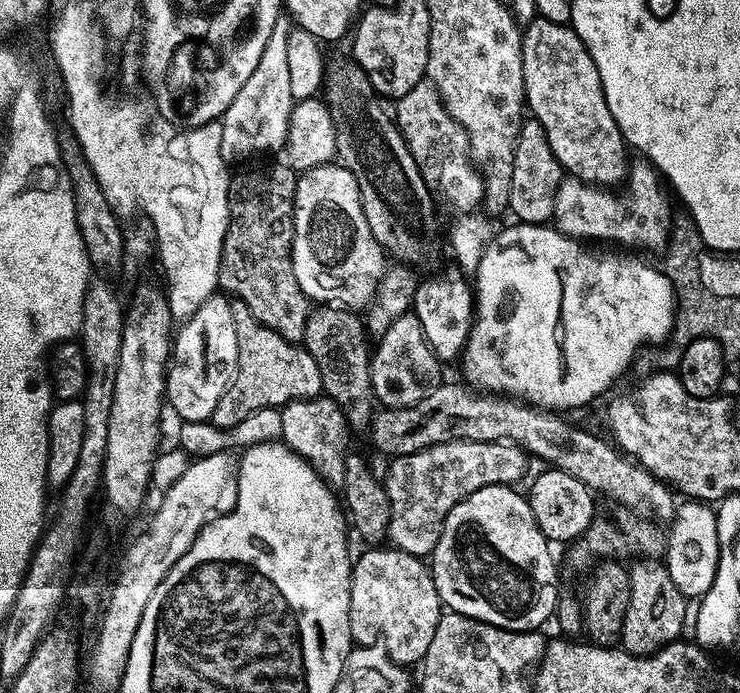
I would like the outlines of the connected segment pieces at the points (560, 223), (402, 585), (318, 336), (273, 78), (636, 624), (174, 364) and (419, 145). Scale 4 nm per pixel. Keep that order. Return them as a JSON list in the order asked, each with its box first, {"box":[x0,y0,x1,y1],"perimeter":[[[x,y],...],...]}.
[{"box":[552,160,674,249],"perimeter":[[[638,160],[629,167],[626,173],[626,179],[623,185],[624,190],[616,194],[613,189],[587,184],[584,180],[575,178],[565,178],[560,182],[560,189],[554,202],[552,211],[552,220],[557,232],[564,236],[573,237],[581,242],[596,242],[592,240],[613,240],[614,243],[631,248],[638,246],[640,248],[659,248],[663,249],[669,242],[670,231],[673,227],[674,207],[670,202],[671,195],[664,192],[664,182],[658,171],[645,160]]]},{"box":[350,546,442,666],"perimeter":[[[372,546],[355,557],[352,566],[352,585],[350,586],[350,634],[357,645],[374,644],[384,648],[389,658],[401,666],[419,665],[426,650],[430,650],[430,641],[434,639],[434,630],[442,615],[440,595],[434,586],[431,567],[421,557],[411,556],[401,548],[391,546]]]},{"box":[302,306,374,429],"perimeter":[[[316,306],[309,311],[302,347],[318,362],[322,374],[322,392],[333,400],[345,414],[349,429],[367,429],[374,415],[374,397],[369,368],[370,344],[364,324],[357,313],[336,306]]]},{"box":[220,13,296,164],"perimeter":[[[280,13],[258,65],[220,119],[223,126],[221,154],[225,163],[232,164],[264,151],[281,151],[285,147],[291,112],[296,103],[291,93],[290,69],[287,64],[286,40],[291,29],[291,17],[287,13]]]},{"box":[620,558,686,656],"perimeter":[[[640,558],[633,564],[636,565],[628,568],[630,598],[622,622],[620,644],[631,656],[649,656],[657,649],[681,639],[686,600],[678,586],[674,586],[667,563],[656,558]]]},{"box":[166,294,238,421],"perimeter":[[[214,294],[175,333],[174,359],[166,369],[166,404],[184,421],[211,421],[214,406],[236,377],[237,366],[238,334],[234,334],[232,305],[227,295]]]},{"box":[394,78,484,212],"perimeter":[[[425,78],[410,90],[410,94],[395,101],[394,119],[408,144],[414,162],[420,167],[428,191],[452,212],[472,212],[479,209],[484,195],[484,180],[476,171],[468,151],[468,134],[464,127],[444,108],[438,90]]]}]

